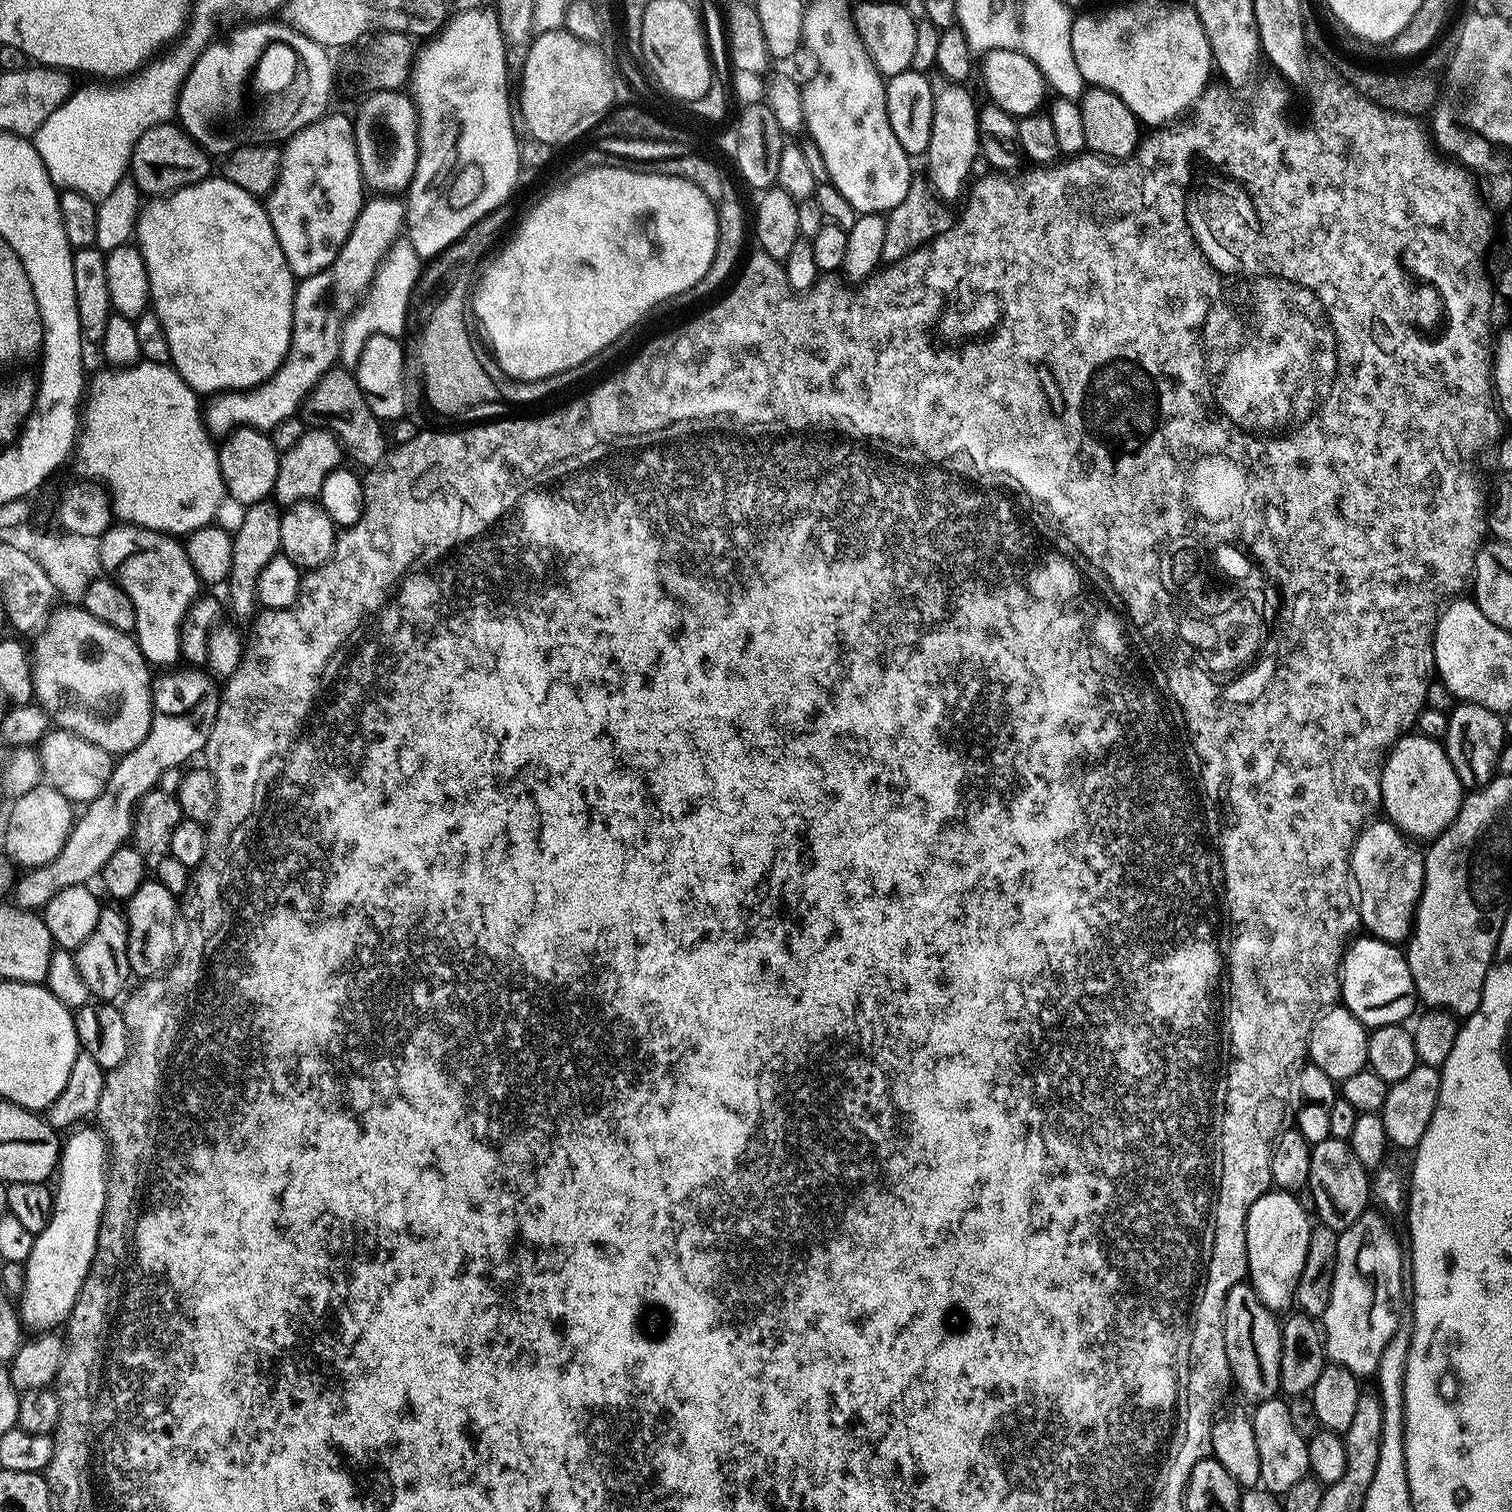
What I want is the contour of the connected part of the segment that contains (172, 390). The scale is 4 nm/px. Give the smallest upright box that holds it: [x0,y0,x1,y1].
[75,359,226,538]

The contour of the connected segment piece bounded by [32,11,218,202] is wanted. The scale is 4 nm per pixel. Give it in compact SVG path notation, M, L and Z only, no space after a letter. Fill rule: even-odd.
M193 11L186 31L179 42L168 50L170 52L165 51L156 59L145 64L139 72L115 86L104 86L108 88L77 87L72 95L46 118L46 122L42 122L40 129L32 137L32 141L57 189L77 192L99 202L114 190L114 186L119 184L120 180L125 179L132 163L132 150L136 145L136 140L155 124L166 124L173 119L177 111L180 88L188 72L203 54L205 48L214 40L208 35L208 28L217 31L218 26L213 24L212 16L204 20L204 16Z

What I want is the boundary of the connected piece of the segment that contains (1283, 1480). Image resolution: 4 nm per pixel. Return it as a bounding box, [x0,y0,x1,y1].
[1251,1398,1309,1497]

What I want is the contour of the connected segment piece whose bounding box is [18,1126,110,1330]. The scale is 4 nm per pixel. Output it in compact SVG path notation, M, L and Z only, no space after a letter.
M80 1126L67 1133L60 1149L52 1193L52 1217L36 1236L30 1258L23 1265L24 1287L18 1312L23 1323L37 1330L50 1330L67 1321L92 1265L100 1220L108 1197L110 1148L99 1131Z

